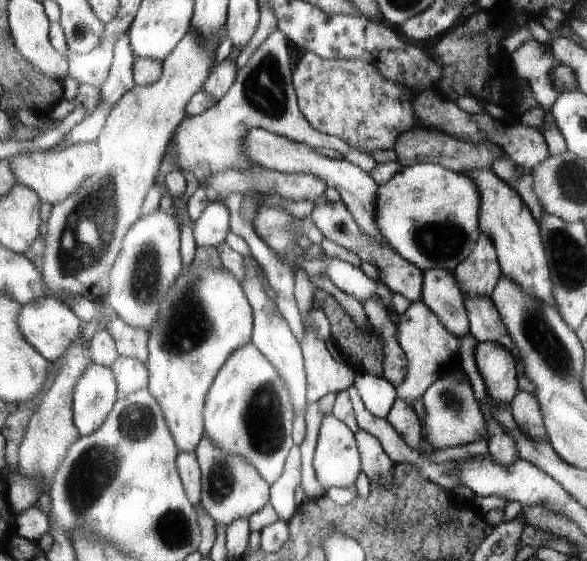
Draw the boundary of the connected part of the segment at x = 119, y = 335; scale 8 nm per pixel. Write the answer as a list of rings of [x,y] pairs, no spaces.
[[[113,310],[109,323],[109,333],[116,339],[117,349],[121,355],[128,355],[143,363],[149,356],[149,336],[145,328],[130,326],[118,313]]]

